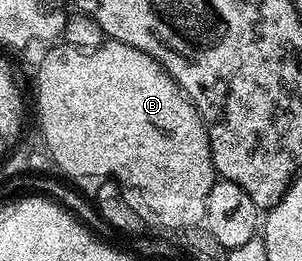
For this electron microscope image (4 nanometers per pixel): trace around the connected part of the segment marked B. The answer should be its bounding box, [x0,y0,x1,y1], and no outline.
[36,41,218,227]

